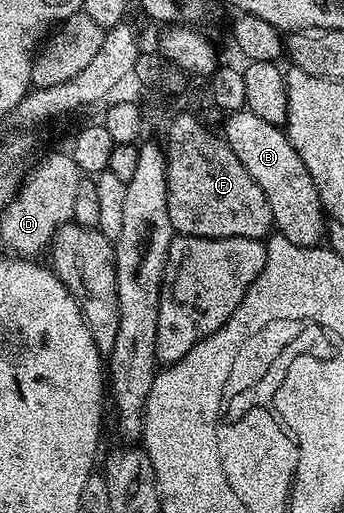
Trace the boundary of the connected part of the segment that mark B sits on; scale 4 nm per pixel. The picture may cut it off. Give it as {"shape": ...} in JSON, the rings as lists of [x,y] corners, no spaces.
{"shape":[[[248,108],[225,114],[224,120],[228,147],[232,147],[232,155],[240,159],[244,171],[256,179],[256,187],[264,191],[264,199],[268,199],[268,207],[272,211],[273,228],[288,239],[288,243],[296,243],[300,247],[318,245],[324,237],[322,201],[318,197],[316,183],[312,183],[312,175],[308,175],[308,167],[304,167],[304,159],[296,155],[296,147],[292,147],[286,138],[285,128],[260,119],[260,115]]]}

